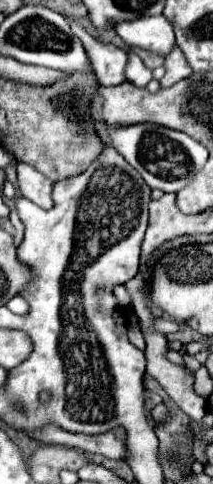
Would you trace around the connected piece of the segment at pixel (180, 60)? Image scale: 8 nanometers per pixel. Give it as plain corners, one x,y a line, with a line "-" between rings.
177,47
165,57
165,69
167,69
167,73
161,79
161,85
163,87
171,87
177,81
181,81
181,79
185,79
185,77
191,75
191,67
185,61
185,55

